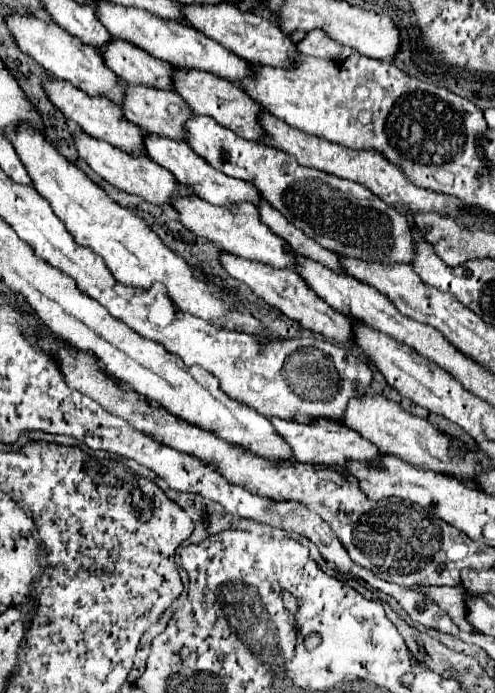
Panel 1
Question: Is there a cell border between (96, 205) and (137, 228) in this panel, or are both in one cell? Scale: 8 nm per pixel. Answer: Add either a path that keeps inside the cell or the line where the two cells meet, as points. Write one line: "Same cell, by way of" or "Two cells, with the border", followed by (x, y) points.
Same cell, by way of (128, 216)

